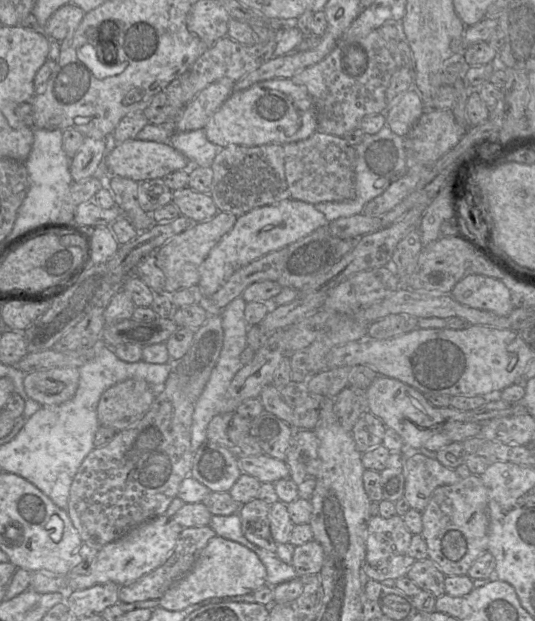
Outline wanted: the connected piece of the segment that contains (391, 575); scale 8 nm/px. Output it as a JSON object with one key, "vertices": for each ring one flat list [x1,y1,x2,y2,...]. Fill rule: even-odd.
{"vertices":[[380,515,372,516,367,527,364,561,364,572,367,578,382,582,387,579,398,579,406,576,416,561,409,549,412,536,405,526,402,516,395,515,387,519]]}

